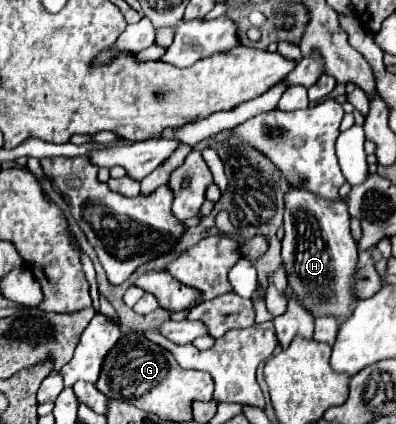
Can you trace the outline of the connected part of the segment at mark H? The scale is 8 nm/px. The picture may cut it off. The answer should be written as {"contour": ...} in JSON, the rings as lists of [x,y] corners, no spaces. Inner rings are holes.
{"contour":[[[290,186],[284,194],[284,240],[282,262],[288,284],[294,288],[298,302],[312,316],[336,316],[344,322],[354,308],[354,272],[358,250],[350,234],[348,208],[340,200],[322,200],[302,188]]]}

